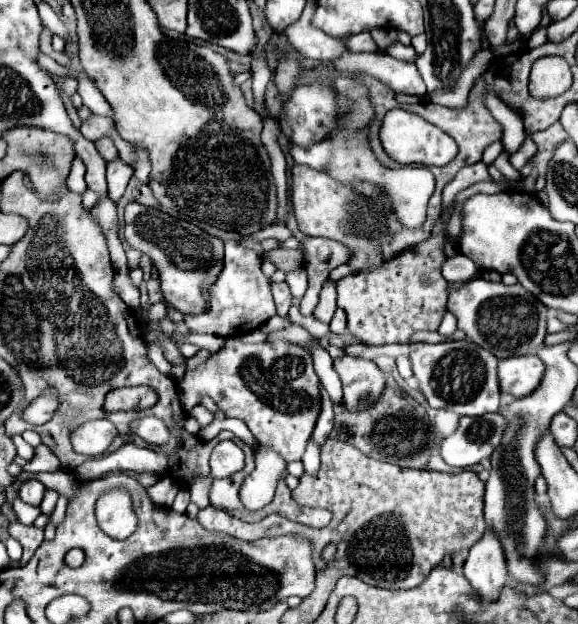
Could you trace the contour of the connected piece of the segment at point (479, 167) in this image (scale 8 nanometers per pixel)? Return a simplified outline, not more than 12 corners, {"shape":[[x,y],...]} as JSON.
{"shape":[[483,162],[465,166],[443,188],[443,214],[471,184],[491,180]]}

